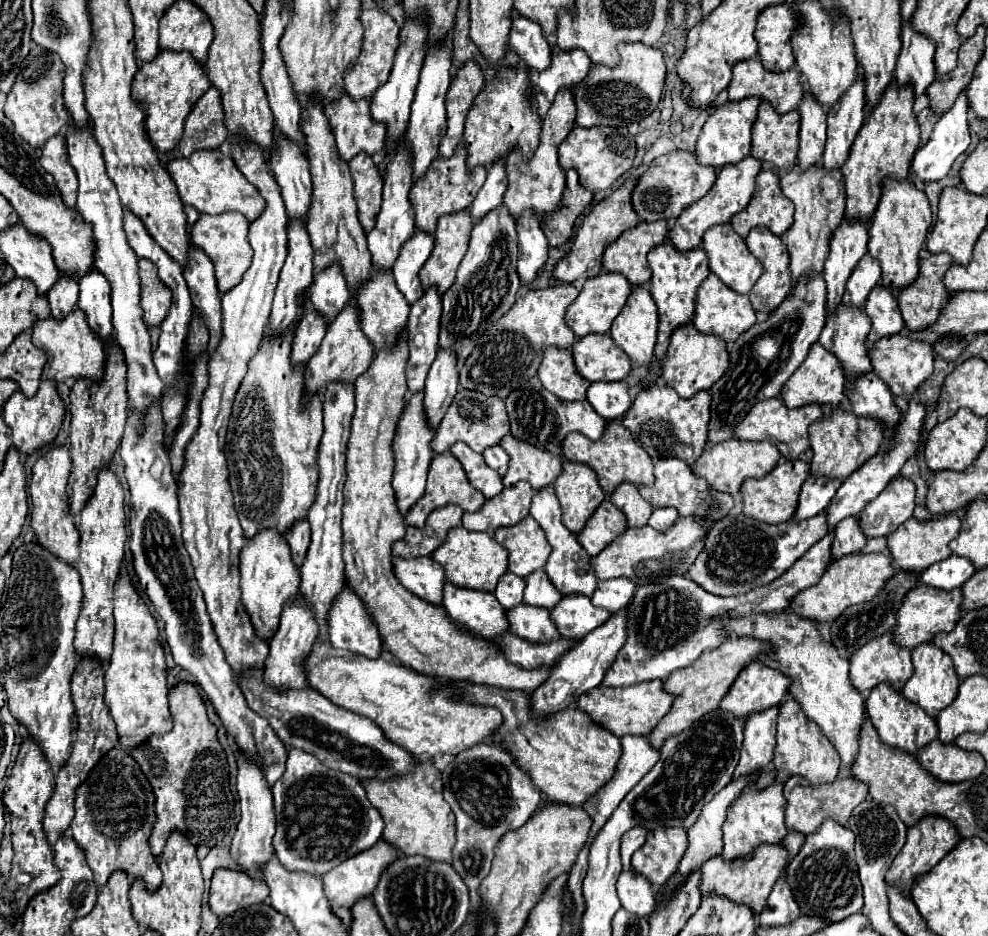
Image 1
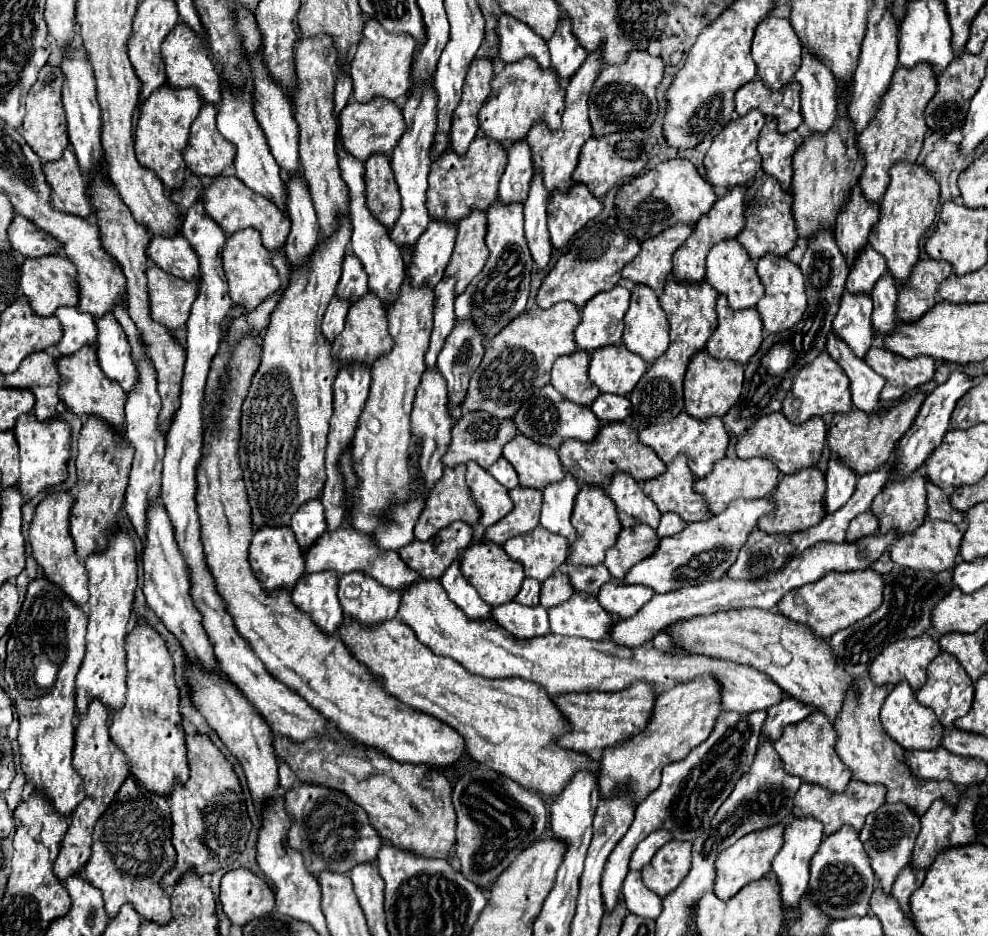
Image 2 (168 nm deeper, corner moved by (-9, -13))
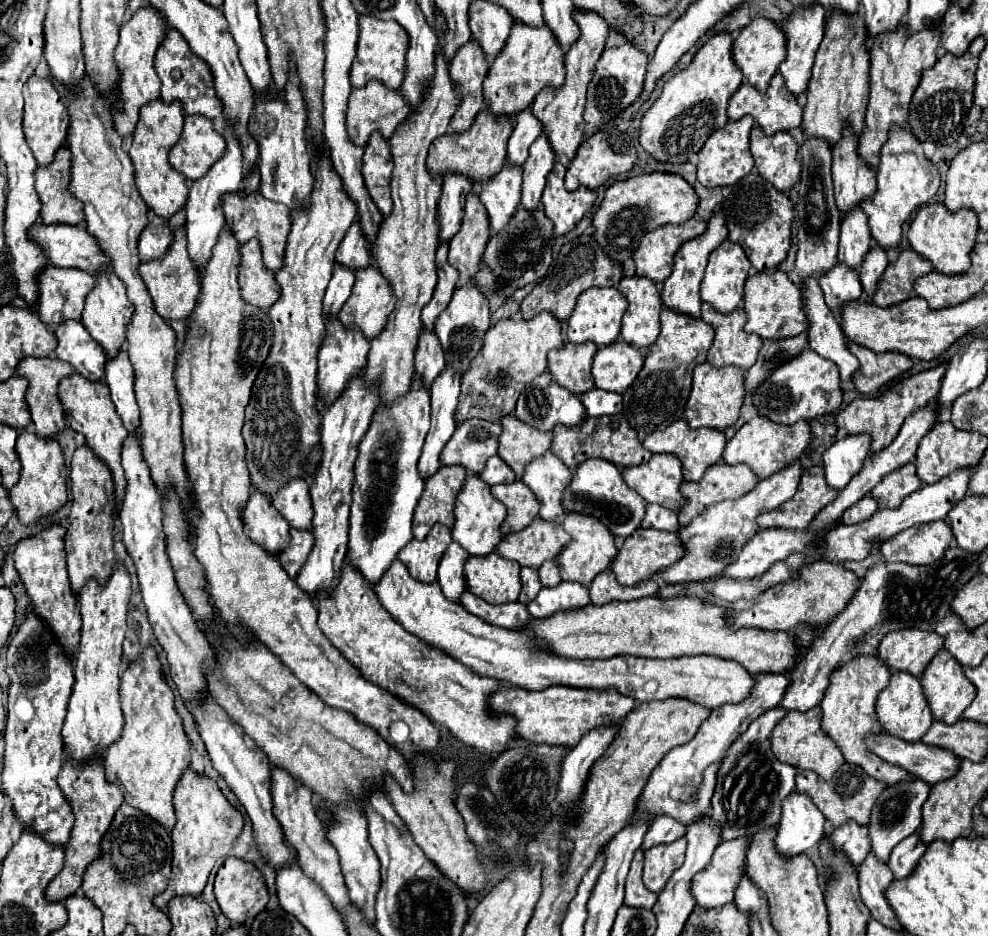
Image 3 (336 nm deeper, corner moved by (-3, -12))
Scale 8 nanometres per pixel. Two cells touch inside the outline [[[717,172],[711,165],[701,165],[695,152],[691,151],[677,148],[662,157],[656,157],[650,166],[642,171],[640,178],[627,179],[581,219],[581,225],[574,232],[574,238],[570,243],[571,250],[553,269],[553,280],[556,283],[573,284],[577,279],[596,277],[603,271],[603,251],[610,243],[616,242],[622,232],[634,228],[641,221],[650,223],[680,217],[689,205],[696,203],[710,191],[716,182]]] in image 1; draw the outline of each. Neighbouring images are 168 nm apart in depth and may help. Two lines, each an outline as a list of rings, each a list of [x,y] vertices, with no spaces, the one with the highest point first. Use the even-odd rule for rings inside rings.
[[[676,149],[662,157],[656,157],[650,166],[642,171],[631,192],[631,204],[641,221],[647,223],[677,218],[683,211],[702,199],[710,191],[717,179],[717,169],[711,165],[701,165],[695,152]]]
[[[627,179],[618,189],[614,189],[610,196],[605,197],[597,203],[590,211],[581,219],[581,225],[574,232],[571,250],[563,259],[556,264],[553,269],[553,280],[556,283],[573,284],[577,279],[588,279],[596,277],[603,271],[601,265],[601,257],[603,251],[612,242],[616,242],[622,232],[634,228],[635,225],[641,223],[640,216],[631,204],[631,192],[634,191],[637,180]]]

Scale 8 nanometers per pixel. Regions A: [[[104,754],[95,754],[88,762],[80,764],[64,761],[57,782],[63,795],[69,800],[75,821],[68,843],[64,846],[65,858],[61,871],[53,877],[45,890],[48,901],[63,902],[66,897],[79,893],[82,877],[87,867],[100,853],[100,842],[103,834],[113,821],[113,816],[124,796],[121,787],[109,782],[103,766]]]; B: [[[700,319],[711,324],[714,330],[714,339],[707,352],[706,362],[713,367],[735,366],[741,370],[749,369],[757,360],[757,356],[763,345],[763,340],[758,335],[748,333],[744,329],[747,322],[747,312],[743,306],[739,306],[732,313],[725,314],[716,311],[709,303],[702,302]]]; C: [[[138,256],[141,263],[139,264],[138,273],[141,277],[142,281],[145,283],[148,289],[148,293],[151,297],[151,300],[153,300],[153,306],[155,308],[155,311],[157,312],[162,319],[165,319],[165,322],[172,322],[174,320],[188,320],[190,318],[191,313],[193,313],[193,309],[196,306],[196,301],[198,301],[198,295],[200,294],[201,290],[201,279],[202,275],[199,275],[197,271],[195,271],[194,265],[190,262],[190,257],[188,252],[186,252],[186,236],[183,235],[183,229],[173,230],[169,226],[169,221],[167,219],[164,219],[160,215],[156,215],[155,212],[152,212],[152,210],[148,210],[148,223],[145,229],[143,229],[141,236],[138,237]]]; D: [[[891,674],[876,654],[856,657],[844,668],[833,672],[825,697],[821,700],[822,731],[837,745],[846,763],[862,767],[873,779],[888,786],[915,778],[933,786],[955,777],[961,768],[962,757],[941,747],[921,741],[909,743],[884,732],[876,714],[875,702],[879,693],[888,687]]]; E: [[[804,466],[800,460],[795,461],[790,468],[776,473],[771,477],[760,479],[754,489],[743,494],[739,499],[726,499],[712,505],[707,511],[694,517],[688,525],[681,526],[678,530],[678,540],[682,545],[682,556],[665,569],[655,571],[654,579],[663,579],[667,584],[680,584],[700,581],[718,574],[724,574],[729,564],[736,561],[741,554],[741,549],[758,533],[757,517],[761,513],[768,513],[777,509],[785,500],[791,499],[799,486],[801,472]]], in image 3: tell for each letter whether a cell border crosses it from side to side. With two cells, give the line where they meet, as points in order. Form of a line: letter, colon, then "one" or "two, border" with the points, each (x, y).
A: one
B: one
C: two, border (174, 231), (175, 241), (163, 256), (141, 263)
D: two, border (883, 732), (870, 734), (865, 739), (866, 745), (888, 762), (904, 768), (915, 777)
E: one

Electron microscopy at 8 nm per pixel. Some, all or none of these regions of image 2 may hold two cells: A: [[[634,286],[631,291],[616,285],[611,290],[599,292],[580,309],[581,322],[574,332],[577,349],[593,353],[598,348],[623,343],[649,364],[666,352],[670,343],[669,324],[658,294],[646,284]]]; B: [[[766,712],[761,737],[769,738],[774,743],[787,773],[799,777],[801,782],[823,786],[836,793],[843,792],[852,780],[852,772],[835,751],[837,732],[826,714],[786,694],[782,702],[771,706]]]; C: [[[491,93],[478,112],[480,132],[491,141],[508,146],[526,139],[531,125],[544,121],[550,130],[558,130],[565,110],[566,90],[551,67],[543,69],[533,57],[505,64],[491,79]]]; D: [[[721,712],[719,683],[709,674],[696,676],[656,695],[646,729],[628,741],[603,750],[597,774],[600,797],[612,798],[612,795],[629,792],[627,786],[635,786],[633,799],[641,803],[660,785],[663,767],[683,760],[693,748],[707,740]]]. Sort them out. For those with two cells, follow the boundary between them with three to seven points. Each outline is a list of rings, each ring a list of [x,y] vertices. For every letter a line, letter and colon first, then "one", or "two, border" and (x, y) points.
A: two, border (630, 291), (628, 308), (623, 317), (622, 342)
B: two, border (815, 711), (801, 720), (787, 725), (774, 743)
C: one
D: one

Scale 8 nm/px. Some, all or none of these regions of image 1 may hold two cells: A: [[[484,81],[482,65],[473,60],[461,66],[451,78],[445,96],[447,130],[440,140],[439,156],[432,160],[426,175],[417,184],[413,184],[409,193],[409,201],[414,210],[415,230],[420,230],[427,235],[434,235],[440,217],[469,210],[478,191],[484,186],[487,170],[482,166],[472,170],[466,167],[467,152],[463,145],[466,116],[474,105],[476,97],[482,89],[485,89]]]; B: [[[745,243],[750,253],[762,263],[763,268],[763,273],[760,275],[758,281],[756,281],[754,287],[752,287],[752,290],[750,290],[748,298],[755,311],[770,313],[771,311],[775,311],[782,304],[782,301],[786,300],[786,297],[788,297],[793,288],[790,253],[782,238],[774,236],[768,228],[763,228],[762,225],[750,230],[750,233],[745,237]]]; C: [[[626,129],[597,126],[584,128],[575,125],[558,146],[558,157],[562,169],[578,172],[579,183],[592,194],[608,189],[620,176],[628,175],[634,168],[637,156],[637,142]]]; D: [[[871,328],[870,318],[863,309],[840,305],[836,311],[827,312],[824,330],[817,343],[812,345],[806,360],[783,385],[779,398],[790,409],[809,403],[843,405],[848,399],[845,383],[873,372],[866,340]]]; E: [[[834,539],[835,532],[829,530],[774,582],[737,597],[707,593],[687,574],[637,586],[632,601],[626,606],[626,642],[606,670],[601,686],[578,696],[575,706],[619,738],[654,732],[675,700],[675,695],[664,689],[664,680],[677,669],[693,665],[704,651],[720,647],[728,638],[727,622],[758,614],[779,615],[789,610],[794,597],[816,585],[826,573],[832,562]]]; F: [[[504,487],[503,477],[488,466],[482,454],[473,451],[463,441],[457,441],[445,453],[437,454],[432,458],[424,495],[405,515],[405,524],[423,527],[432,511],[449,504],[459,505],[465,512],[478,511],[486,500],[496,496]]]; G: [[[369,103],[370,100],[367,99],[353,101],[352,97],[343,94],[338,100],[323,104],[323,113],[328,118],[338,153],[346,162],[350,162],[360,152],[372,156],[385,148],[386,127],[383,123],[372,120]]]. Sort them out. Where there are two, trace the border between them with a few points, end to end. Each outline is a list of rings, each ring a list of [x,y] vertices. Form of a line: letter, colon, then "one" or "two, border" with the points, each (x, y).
A: two, border (462, 142), (453, 150), (450, 156), (439, 156)
B: one
C: one
D: two, border (818, 342), (827, 348), (841, 364), (843, 376), (847, 381)
E: two, border (663, 680), (652, 679), (621, 687), (601, 686)
F: two, border (449, 450), (463, 468), (467, 480), (487, 499)
G: one

